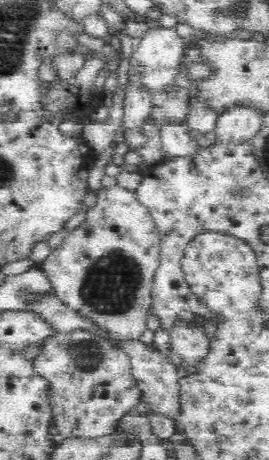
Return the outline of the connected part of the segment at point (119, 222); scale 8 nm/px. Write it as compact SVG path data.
M116 184L111 187L101 187L95 193L97 203L94 207L87 210L87 219L73 232L70 232L59 247L53 248L54 250L50 252L43 262L44 270L46 276L53 284L54 295L63 301L65 305L69 305L71 309L75 309L75 311L79 311L79 313L89 317L96 325L101 326L101 329L109 331L109 335L112 336L114 340L140 340L143 332L147 330L147 315L149 311L151 311L153 274L155 274L155 270L157 270L160 257L159 243L161 242L161 237L159 237L158 234L159 229L150 216L148 208L137 201L135 191L127 190Z

